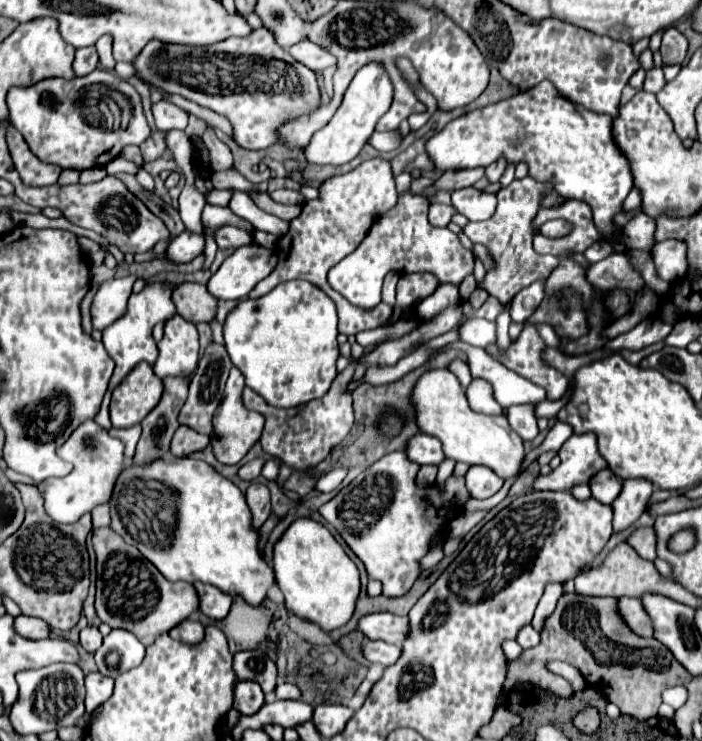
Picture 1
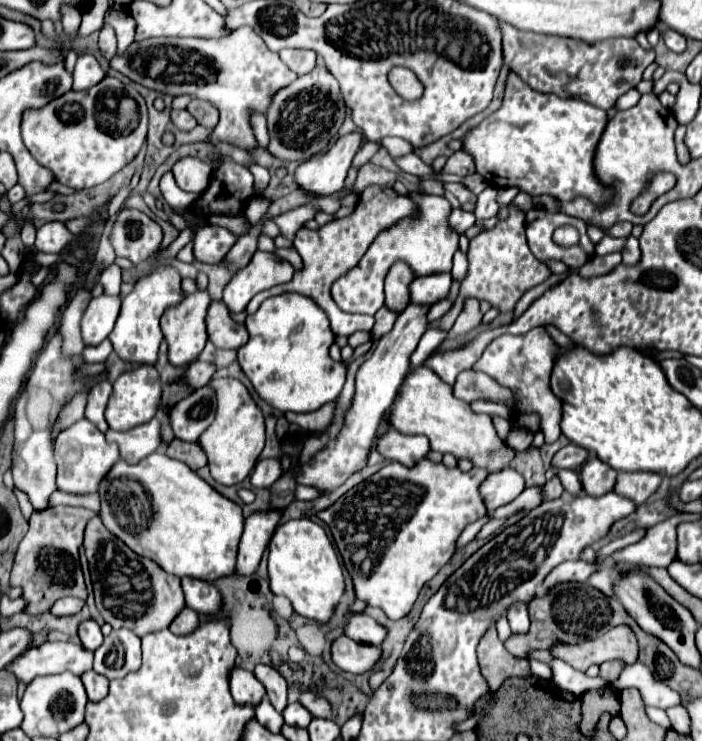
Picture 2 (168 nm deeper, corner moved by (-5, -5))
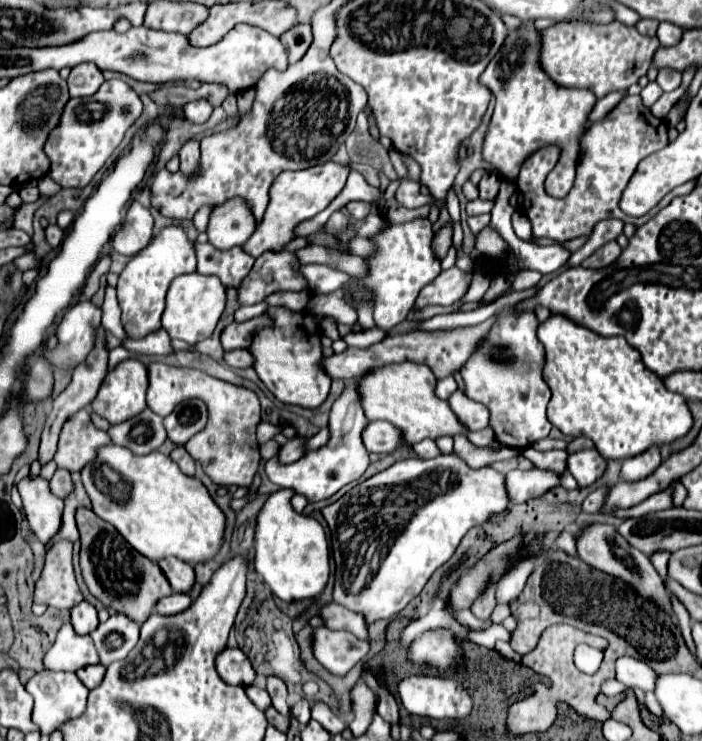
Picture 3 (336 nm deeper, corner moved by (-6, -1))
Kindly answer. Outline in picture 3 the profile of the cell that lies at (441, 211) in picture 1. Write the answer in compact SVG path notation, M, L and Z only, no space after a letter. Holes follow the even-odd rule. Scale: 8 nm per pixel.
M475 199L467 203L467 215L481 215L481 213L489 213L493 209L493 201L483 201L483 199Z

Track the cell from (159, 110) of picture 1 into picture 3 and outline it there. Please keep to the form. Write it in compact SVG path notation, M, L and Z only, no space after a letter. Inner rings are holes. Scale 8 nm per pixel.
M199 99L199 101L191 101L185 105L185 117L191 121L191 123L205 123L211 113L213 113L213 107L209 101L205 99Z

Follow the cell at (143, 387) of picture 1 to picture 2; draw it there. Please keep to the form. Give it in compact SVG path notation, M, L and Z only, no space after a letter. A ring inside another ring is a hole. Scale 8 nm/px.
M140 365L132 371L122 373L114 383L114 393L106 407L106 421L114 431L128 431L138 423L148 423L160 409L162 381L154 365Z

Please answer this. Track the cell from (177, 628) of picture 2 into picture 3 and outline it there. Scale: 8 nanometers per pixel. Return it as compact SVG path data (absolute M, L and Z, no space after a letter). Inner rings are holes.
M173 593L169 597L159 599L159 603L155 605L155 611L159 615L175 615L175 613L185 611L189 605L191 605L191 599L187 593Z

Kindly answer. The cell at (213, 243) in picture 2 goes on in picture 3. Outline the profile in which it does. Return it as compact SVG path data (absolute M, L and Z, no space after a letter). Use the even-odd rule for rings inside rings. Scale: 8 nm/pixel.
M231 199L231 203L213 209L207 227L209 243L217 249L237 247L253 235L255 227L257 223L251 215L251 207L247 207L243 199Z

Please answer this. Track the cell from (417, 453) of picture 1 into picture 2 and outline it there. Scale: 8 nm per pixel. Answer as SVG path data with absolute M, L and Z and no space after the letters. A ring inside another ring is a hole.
M388 429L376 447L386 459L398 461L406 467L414 467L430 453L430 441L424 435L402 435L394 429Z

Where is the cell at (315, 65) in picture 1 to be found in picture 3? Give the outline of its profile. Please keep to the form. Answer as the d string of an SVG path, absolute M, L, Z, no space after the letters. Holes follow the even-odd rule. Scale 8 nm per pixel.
M297 23L295 27L291 27L291 31L285 31L281 35L281 43L287 49L289 55L289 63L297 63L303 53L309 49L311 45L311 25L309 23Z

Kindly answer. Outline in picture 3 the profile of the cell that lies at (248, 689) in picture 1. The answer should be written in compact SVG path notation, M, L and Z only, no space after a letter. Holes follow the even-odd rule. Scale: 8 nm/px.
M225 647L217 659L215 659L215 669L219 673L219 677L229 683L229 685L239 685L239 687L247 687L253 683L255 679L255 669L251 665L251 661L247 659L247 655L241 649L231 649Z

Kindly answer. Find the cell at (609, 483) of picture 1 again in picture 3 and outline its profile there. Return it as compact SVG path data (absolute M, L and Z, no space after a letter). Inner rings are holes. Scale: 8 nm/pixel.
M583 449L569 455L567 471L577 479L579 487L589 487L603 475L605 459L595 449Z

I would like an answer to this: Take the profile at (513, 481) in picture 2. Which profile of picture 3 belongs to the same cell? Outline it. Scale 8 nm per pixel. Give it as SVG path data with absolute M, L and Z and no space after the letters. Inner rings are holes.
M529 469L507 473L507 493L511 503L525 503L535 497L543 497L547 491L561 485L561 475L555 471Z

